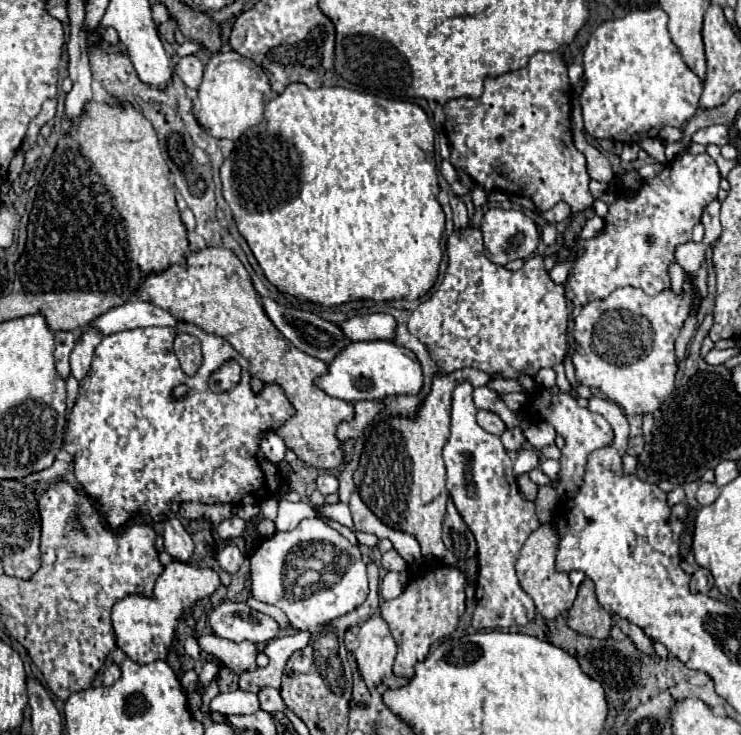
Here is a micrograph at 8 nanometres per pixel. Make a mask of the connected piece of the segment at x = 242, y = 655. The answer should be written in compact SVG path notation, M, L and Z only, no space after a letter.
M214 634L201 636L197 642L203 652L217 656L219 660L223 660L225 666L229 666L237 674L257 668L255 656L258 655L258 650L253 642L245 640L245 642L235 643Z

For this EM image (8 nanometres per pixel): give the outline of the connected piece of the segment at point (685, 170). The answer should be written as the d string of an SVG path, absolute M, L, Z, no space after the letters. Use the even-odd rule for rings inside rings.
M683 154L681 158L675 158L669 164L665 164L665 168L655 178L645 180L641 184L639 192L635 192L635 194L633 192L621 192L617 196L615 204L609 206L609 216L605 218L603 232L599 236L591 238L591 240L579 242L579 248L583 248L583 254L573 264L573 274L571 274L571 280L569 280L567 298L575 306L585 306L589 300L603 300L615 288L623 288L623 286L641 288L649 296L655 296L663 288L669 288L667 266L671 262L675 262L673 250L675 250L675 246L691 240L691 230L701 220L703 206L707 206L711 200L717 198L719 178L721 178L719 168L709 154L695 154L695 156ZM647 234L651 234L655 238L653 244L649 244L645 240Z

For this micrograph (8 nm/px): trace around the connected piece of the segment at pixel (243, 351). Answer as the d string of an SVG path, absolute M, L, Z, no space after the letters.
M203 248L199 252L191 252L187 254L187 268L175 264L161 274L147 276L139 294L147 294L153 304L183 322L191 322L209 334L225 338L249 362L249 372L253 376L261 382L283 386L297 414L289 418L277 434L299 460L323 470L337 468L343 462L341 442L335 432L341 422L353 420L353 404L333 398L317 388L315 378L327 372L327 364L309 354L293 354L291 342L287 342L267 318L261 300L257 300L249 272L231 250Z

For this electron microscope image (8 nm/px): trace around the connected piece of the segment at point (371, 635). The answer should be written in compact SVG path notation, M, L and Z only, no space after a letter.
M379 614L361 624L357 638L359 648L355 650L355 660L367 688L373 690L377 684L381 684L383 678L391 676L397 646L385 620Z

